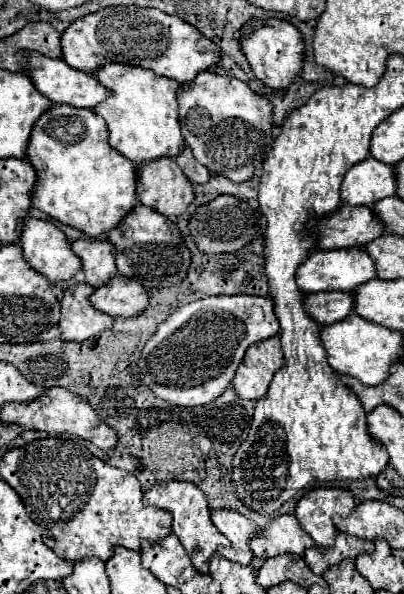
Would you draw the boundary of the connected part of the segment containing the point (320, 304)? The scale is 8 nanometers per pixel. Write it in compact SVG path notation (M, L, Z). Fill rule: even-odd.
M318 292L306 296L308 314L322 326L344 320L354 314L354 294L350 292Z

